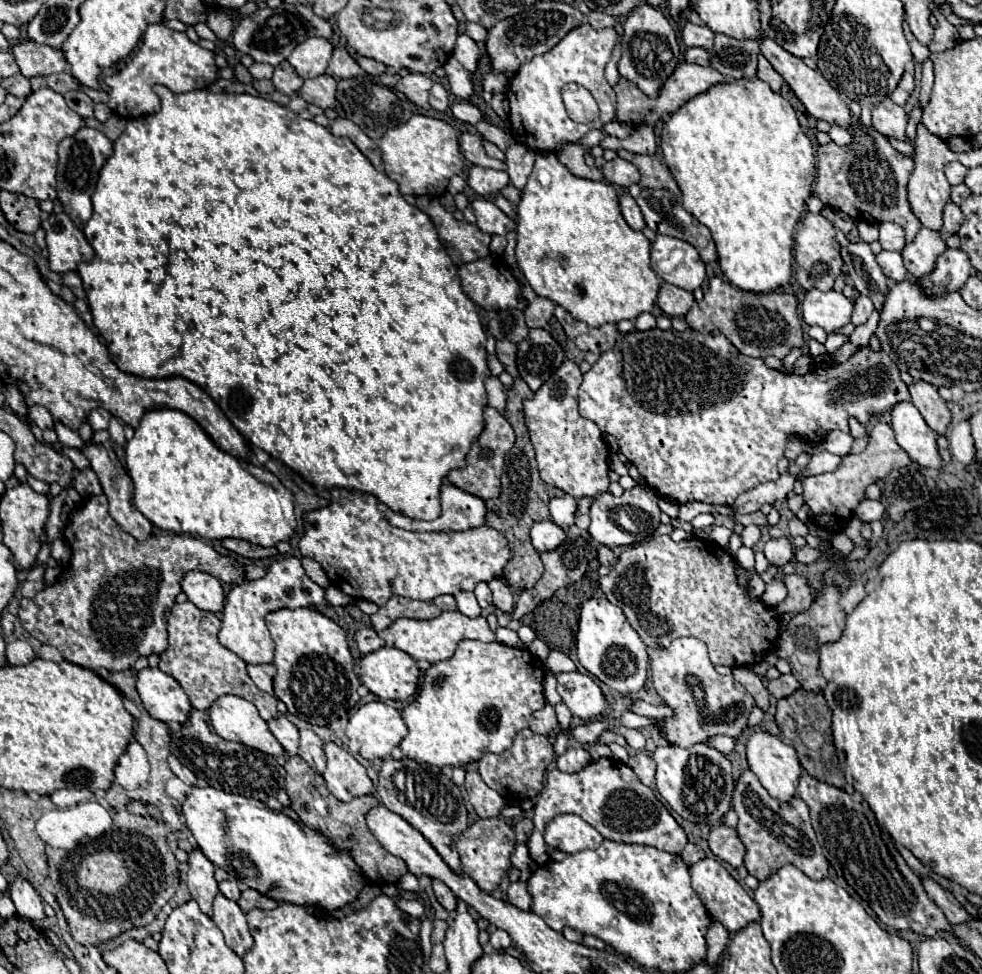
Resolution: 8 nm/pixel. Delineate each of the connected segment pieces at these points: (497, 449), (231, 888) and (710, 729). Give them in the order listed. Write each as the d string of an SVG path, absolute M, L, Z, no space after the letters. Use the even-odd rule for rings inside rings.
M485 407L485 431L471 445L471 451L467 455L467 465L461 469L453 469L447 475L447 481L483 501L497 497L501 493L501 473L505 467L505 455L511 451L513 443L515 443L515 433L507 423L507 419L501 413L497 413L493 407Z
M223 881L223 883L219 883L219 891L221 891L227 899L231 899L231 901L237 901L239 895L241 895L241 891L239 891L239 887L237 887L235 881Z
M677 639L669 649L649 649L649 657L653 687L673 711L673 717L661 717L655 723L663 739L679 747L693 747L717 735L737 737L745 729L747 717L755 705L753 695L743 685L735 683L733 677L723 677L713 669L707 645L701 639Z

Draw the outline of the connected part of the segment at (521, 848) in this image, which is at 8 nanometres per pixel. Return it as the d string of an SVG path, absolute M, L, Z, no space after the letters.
M519 843L519 845L515 847L515 853L513 853L513 857L511 857L511 863L513 863L513 867L521 869L521 881L527 881L529 875L531 875L531 871L529 871L531 857L529 857L529 849L527 849L525 843Z

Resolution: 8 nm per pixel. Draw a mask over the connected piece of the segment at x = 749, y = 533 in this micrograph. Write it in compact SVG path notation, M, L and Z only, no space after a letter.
M749 525L749 527L743 529L741 537L743 537L743 545L745 547L753 547L761 537L761 527L759 525Z

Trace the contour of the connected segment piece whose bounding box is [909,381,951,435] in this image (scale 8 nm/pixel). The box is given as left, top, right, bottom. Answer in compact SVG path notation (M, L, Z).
M919 381L915 385L909 385L909 393L911 393L911 403L919 409L925 423L937 435L945 435L951 423L951 411L947 409L947 403L939 397L937 389L925 381Z

